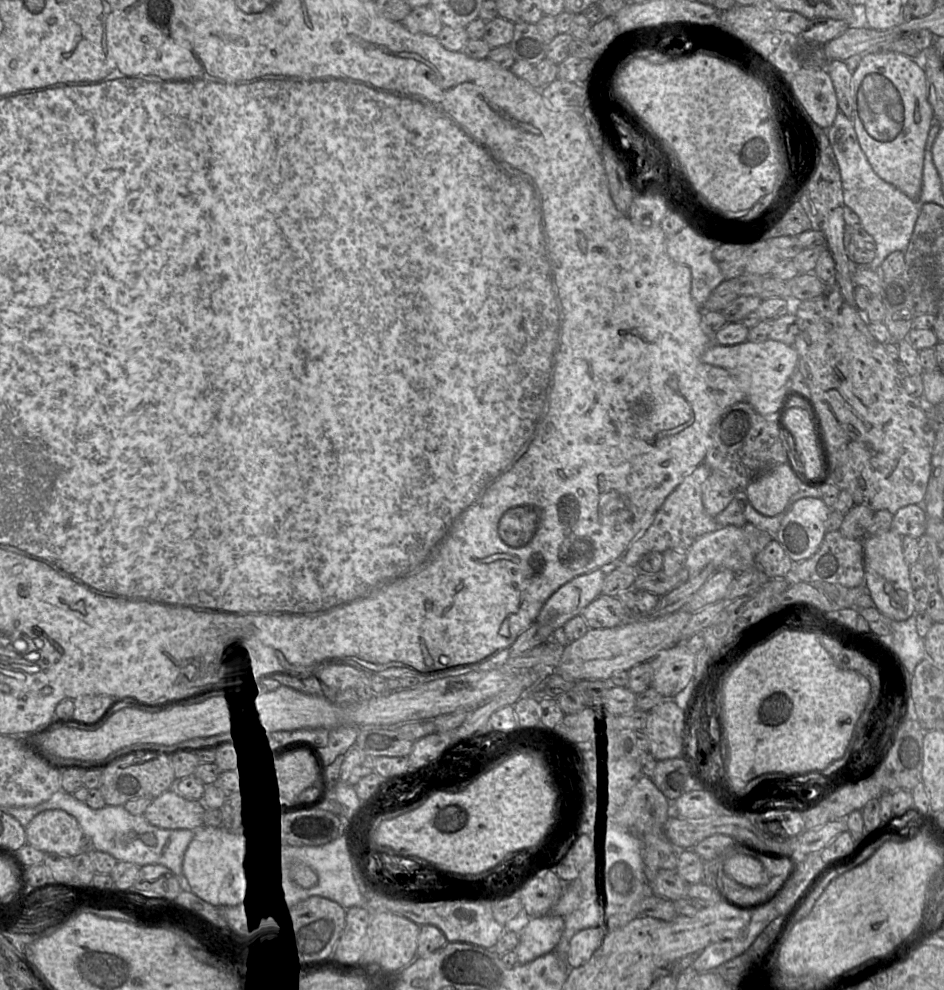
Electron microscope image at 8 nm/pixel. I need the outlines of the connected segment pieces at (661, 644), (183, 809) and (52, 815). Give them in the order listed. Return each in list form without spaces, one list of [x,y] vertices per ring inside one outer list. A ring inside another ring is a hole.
[[[680,609],[655,619],[642,619],[638,616],[637,620],[613,628],[589,629],[582,637],[565,642],[562,657],[555,671],[570,682],[609,681],[616,672],[629,671],[640,663],[652,660],[662,650],[684,643],[681,641],[681,632],[691,615],[692,613]]]
[[[171,789],[154,798],[143,817],[158,828],[195,831],[203,826],[205,810],[201,801],[188,800]]]
[[[60,809],[36,815],[25,827],[26,842],[44,853],[73,857],[81,852],[84,833],[77,820]]]

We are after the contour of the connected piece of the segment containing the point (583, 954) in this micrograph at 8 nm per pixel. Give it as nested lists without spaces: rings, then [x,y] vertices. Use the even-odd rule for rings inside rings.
[[[605,925],[578,931],[569,941],[569,948],[565,957],[567,967],[577,968],[585,964],[600,947],[605,935]]]

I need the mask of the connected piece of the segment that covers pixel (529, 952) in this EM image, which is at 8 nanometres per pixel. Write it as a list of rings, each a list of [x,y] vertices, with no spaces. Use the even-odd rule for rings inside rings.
[[[522,907],[519,917],[519,943],[514,949],[517,964],[525,964],[554,951],[564,928],[562,916],[547,914],[530,918]]]

